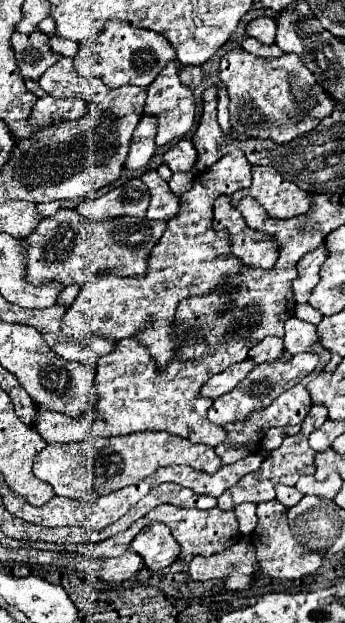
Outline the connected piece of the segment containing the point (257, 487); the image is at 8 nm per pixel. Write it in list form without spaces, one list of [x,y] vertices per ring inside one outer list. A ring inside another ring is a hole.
[[[312,406],[310,412],[308,412],[308,416],[306,416],[304,422],[302,422],[302,430],[300,430],[296,436],[284,438],[282,446],[280,446],[278,450],[274,450],[270,456],[266,456],[266,460],[262,462],[260,470],[244,476],[232,490],[224,492],[224,494],[218,498],[218,508],[220,508],[220,510],[234,510],[236,504],[242,504],[242,502],[260,504],[260,502],[274,500],[274,486],[276,486],[276,484],[294,486],[300,476],[304,476],[304,474],[314,474],[314,472],[316,472],[316,466],[314,466],[314,456],[316,456],[316,452],[308,446],[308,436],[310,436],[310,432],[314,432],[316,428],[320,428],[326,420],[328,420],[328,410],[326,410],[324,406]]]

